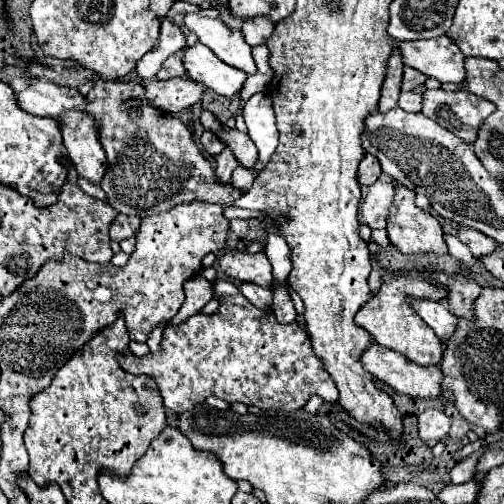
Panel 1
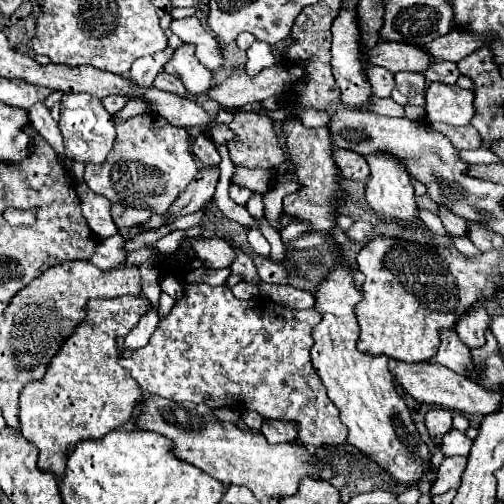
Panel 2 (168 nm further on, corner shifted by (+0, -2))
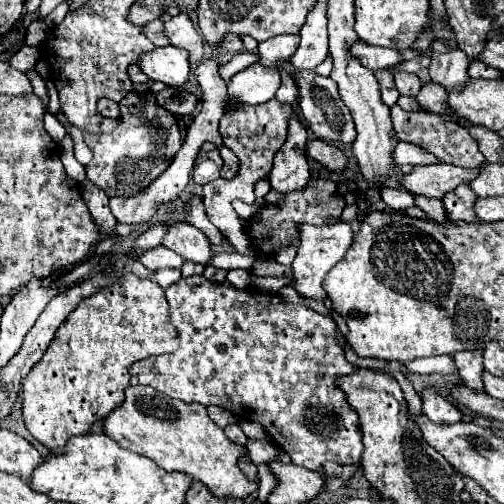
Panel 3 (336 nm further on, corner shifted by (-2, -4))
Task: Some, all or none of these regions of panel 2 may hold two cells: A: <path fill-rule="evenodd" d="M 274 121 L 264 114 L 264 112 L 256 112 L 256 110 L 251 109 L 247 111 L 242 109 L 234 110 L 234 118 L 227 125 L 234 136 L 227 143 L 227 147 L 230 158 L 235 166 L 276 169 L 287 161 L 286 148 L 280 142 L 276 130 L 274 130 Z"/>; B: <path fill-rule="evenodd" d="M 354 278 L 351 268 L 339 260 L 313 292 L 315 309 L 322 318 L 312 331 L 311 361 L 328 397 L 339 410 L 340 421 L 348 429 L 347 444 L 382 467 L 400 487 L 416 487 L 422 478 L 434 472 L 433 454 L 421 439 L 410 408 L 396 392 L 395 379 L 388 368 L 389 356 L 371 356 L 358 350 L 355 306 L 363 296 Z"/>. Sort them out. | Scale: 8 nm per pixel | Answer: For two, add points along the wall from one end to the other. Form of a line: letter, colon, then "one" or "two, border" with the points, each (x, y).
A: one
B: one

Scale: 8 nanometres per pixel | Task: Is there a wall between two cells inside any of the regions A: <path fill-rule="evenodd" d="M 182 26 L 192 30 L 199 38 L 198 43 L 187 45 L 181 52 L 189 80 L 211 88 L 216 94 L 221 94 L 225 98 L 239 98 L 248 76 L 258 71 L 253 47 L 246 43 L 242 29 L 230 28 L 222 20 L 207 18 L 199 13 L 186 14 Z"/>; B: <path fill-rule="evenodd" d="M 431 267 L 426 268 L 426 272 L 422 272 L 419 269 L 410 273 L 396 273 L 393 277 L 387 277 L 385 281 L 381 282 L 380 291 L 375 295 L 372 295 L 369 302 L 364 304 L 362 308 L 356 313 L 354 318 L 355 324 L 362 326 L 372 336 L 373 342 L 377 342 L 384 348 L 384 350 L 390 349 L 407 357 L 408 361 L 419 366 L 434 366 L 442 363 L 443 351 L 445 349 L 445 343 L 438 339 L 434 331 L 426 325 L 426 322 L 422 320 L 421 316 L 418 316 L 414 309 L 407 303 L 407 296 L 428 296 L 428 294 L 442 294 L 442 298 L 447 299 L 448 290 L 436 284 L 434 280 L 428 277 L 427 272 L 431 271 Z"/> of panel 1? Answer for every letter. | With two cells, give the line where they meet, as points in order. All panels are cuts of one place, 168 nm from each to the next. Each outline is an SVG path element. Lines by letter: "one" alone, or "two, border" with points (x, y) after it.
A: two, border (199, 41), (223, 62), (242, 69), (248, 75)
B: one

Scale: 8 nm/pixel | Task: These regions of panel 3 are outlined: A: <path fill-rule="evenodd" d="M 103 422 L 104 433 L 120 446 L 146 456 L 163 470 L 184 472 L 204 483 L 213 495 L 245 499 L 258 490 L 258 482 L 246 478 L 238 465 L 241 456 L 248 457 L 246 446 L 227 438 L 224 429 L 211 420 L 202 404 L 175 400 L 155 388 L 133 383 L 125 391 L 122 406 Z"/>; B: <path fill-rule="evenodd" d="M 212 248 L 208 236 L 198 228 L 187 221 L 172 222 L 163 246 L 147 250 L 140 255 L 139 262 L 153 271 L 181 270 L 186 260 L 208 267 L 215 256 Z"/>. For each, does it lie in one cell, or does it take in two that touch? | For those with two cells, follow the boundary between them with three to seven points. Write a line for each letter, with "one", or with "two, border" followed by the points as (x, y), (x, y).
A: one
B: two, border (163, 245), (176, 251), (185, 260)

